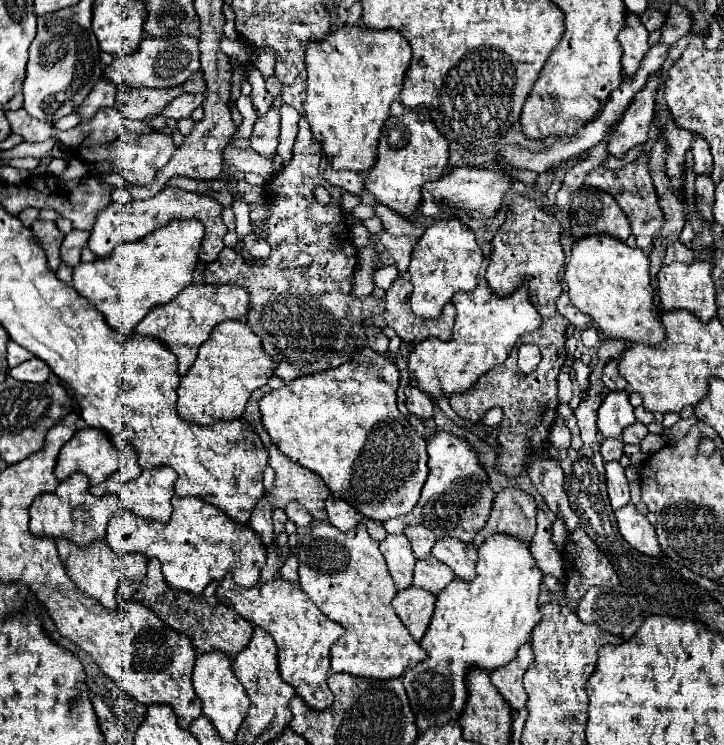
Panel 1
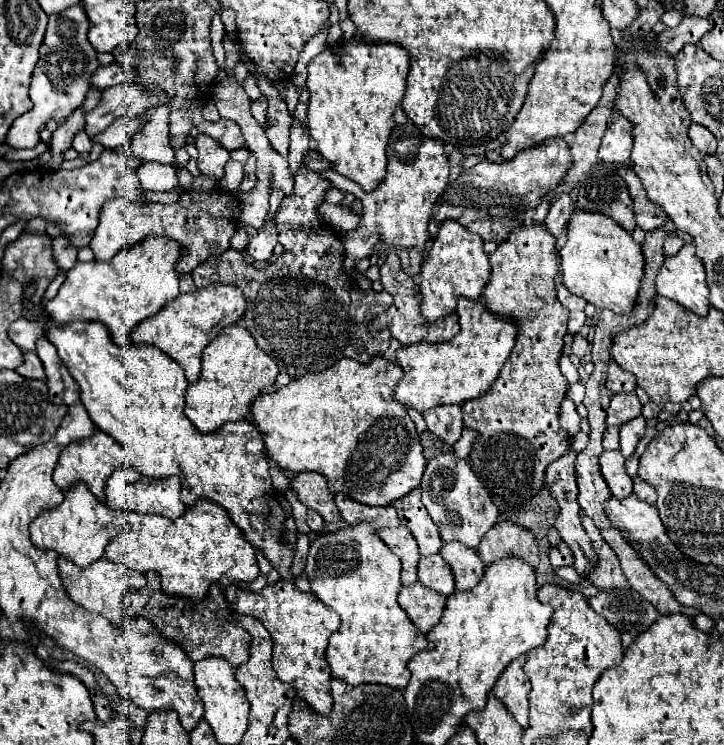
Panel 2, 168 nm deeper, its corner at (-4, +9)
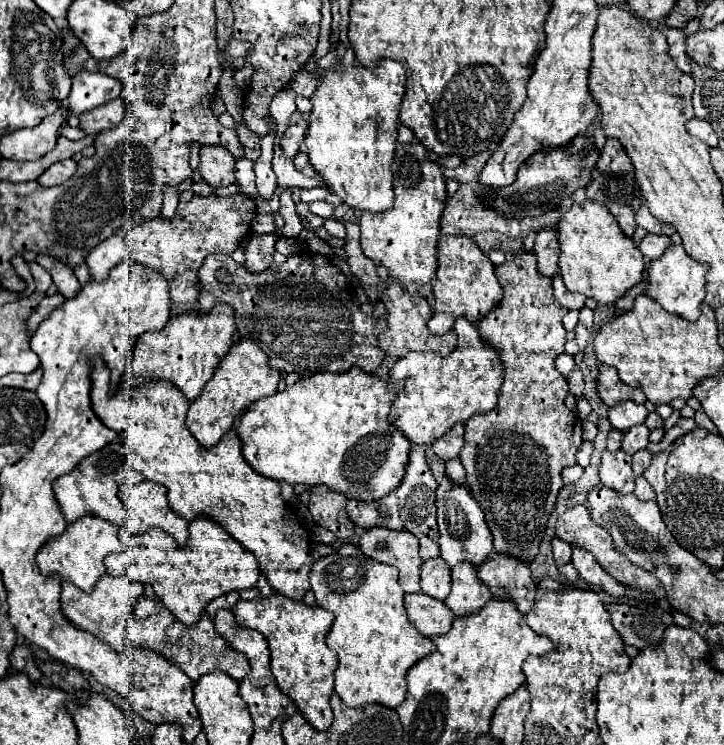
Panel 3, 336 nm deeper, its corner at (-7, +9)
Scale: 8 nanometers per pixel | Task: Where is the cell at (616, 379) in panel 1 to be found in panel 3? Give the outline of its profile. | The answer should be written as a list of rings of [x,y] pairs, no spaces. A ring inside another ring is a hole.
[[[610,365],[600,367],[598,395],[608,407],[614,407],[616,403],[626,401],[626,399],[630,399],[634,403],[644,403],[646,401],[646,395],[640,389],[622,383],[622,379],[618,377],[618,371],[614,367],[610,367]]]

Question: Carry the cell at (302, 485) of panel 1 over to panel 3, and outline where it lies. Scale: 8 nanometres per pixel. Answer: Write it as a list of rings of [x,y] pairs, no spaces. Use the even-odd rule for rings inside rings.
[[[314,485],[310,489],[308,509],[314,521],[330,529],[338,539],[348,539],[354,535],[352,521],[346,513],[346,495],[330,491],[326,485]]]

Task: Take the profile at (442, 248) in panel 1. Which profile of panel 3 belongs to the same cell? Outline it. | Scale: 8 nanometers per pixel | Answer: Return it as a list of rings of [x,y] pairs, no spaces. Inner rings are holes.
[[[442,235],[438,243],[438,269],[436,277],[432,279],[432,293],[434,293],[434,313],[428,321],[428,329],[436,335],[442,335],[452,329],[456,317],[464,315],[470,321],[482,319],[498,299],[502,299],[502,287],[498,277],[494,275],[494,265],[482,253],[472,237],[466,235]]]

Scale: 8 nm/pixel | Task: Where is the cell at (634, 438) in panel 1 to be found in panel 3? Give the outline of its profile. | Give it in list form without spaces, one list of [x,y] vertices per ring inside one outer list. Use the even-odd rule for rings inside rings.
[[[634,425],[634,427],[630,427],[626,433],[624,433],[624,439],[622,439],[622,449],[626,451],[626,453],[636,453],[636,451],[640,451],[640,449],[646,449],[646,445],[648,445],[648,435],[650,435],[650,431],[648,431],[648,427],[646,425]]]

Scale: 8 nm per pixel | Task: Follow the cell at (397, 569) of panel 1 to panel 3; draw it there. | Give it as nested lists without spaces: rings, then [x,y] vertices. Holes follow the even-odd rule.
[[[372,527],[364,531],[360,539],[360,549],[364,555],[378,559],[382,563],[394,565],[400,571],[400,587],[406,593],[420,591],[420,565],[418,539],[410,531],[392,531],[382,527]]]

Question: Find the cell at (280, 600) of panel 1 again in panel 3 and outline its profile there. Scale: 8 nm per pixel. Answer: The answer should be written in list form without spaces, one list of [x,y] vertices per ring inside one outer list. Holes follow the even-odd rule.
[[[282,595],[260,597],[252,601],[240,599],[234,607],[236,623],[260,631],[268,639],[272,653],[272,673],[278,687],[294,699],[300,713],[314,729],[328,729],[332,725],[330,695],[334,693],[334,667],[338,657],[326,647],[326,635],[334,623],[334,613],[322,607],[306,605],[304,601],[292,601]]]

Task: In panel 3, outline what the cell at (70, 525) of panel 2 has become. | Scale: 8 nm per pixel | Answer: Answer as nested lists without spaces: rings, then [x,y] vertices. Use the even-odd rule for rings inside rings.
[[[82,515],[74,523],[68,523],[66,531],[58,537],[52,537],[48,543],[44,543],[36,553],[36,563],[42,571],[42,575],[58,573],[62,579],[74,583],[82,591],[92,591],[94,583],[100,579],[102,573],[106,573],[102,559],[108,553],[118,553],[124,549],[124,543],[118,537],[120,527],[114,523],[100,519],[96,515]]]

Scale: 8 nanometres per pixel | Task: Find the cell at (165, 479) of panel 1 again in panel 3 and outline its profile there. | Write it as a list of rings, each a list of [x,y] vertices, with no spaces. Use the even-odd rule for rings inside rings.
[[[142,481],[128,491],[120,493],[120,499],[126,509],[124,529],[134,531],[134,535],[146,531],[148,527],[162,527],[170,533],[180,545],[188,539],[188,521],[178,513],[170,511],[166,487],[154,481]]]

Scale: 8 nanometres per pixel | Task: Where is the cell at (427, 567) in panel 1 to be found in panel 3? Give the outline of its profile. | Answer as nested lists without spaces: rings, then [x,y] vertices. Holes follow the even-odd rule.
[[[442,557],[424,561],[420,587],[426,595],[434,599],[446,599],[446,595],[450,593],[450,567],[446,567],[446,561]]]

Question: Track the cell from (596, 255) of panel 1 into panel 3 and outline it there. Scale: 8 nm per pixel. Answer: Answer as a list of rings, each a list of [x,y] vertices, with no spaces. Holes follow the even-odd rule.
[[[600,203],[572,205],[558,221],[560,275],[572,293],[584,293],[600,305],[616,303],[628,289],[644,279],[644,257],[634,241],[622,233],[614,215]]]

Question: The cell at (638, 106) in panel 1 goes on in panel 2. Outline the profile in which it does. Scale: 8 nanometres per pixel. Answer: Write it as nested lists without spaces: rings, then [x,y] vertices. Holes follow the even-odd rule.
[[[623,115],[613,117],[613,123],[607,127],[601,147],[599,147],[599,159],[605,163],[627,165],[631,147],[633,147],[631,141],[633,141],[631,139],[631,123]]]

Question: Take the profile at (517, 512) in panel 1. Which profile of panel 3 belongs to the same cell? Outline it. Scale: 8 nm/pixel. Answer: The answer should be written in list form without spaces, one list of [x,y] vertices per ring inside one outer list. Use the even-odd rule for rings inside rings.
[[[492,553],[478,569],[478,577],[486,581],[494,595],[510,595],[522,613],[530,611],[536,595],[536,583],[530,577],[530,563],[506,553]]]

